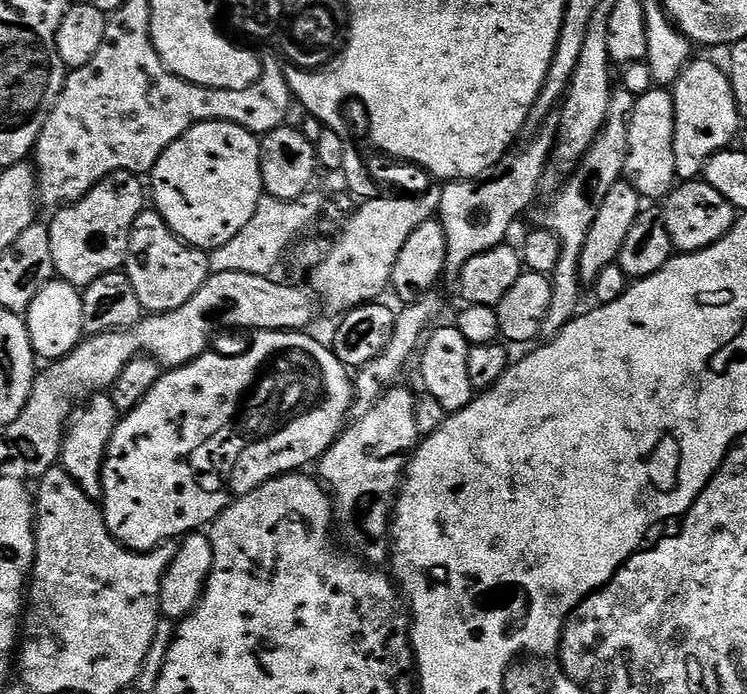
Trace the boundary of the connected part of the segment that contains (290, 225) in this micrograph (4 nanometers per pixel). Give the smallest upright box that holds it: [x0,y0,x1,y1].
[209,191,326,276]

